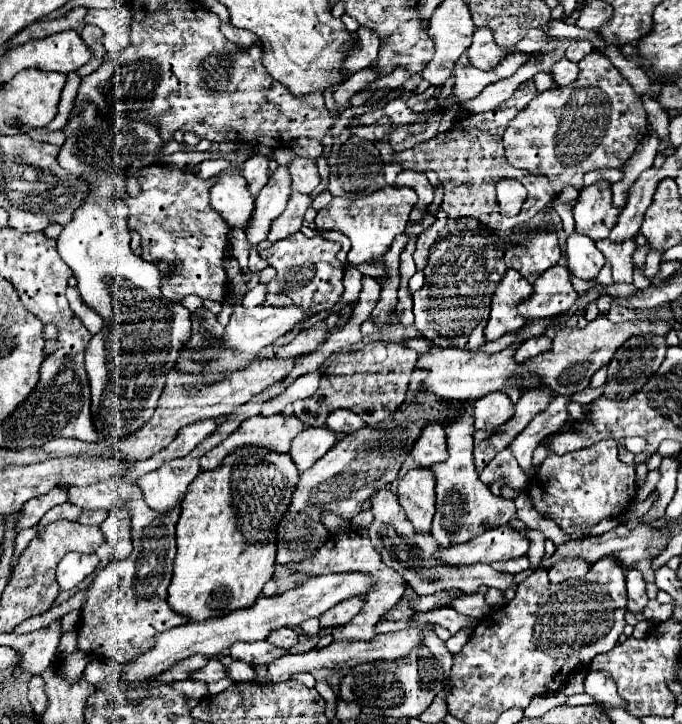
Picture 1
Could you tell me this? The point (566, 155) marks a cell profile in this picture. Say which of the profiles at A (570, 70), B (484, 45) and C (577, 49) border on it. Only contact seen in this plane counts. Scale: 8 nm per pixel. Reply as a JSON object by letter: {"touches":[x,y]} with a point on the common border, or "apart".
{"A":{"touches":[573,81]},"B":"apart","C":{"touches":[585,55]}}

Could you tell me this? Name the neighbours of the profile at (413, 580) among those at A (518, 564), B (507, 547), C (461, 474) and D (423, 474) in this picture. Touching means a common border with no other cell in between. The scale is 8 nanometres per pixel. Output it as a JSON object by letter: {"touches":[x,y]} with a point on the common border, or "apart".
{"A":{"touches":[502,571]},"B":{"touches":[456,568]},"C":{"touches":[433,539]},"D":{"touches":[406,516]}}

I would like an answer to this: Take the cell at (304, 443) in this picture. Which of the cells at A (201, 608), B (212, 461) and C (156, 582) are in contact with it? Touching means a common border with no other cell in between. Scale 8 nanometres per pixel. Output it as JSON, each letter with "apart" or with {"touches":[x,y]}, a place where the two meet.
{"A":{"touches":[293,463]},"B":{"touches":[292,439]},"C":"apart"}

